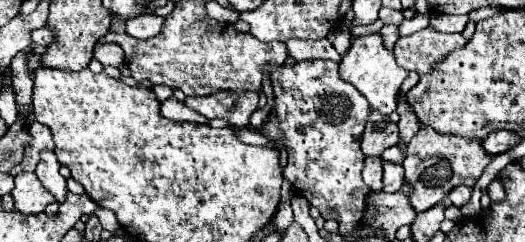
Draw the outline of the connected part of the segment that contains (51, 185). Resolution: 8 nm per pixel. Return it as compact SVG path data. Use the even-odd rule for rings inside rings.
M43 150L41 152L41 162L37 164L37 178L41 180L41 184L55 196L55 200L59 204L65 202L65 196L67 196L67 182L65 178L59 174L59 160L55 156L55 152L49 152L49 150Z

